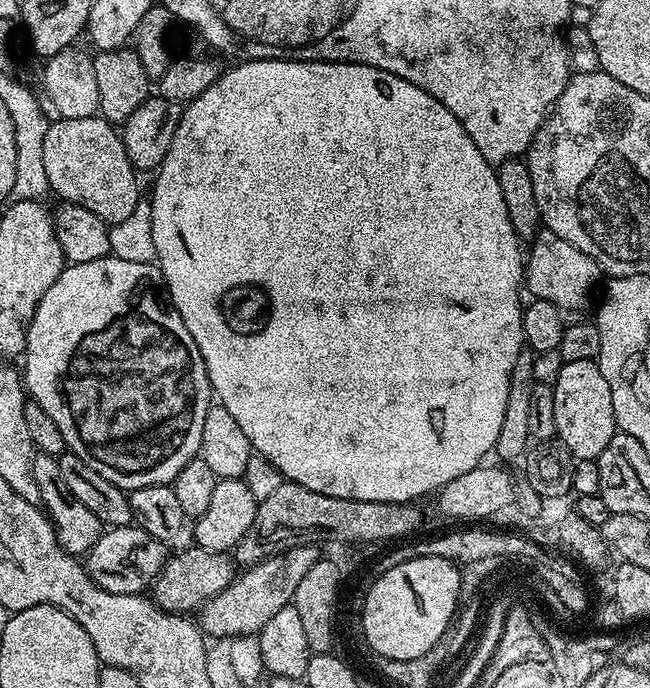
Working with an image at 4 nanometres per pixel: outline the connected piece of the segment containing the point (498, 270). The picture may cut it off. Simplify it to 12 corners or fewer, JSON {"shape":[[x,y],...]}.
{"shape":[[246,60],[155,263],[285,481],[406,504],[525,347],[497,169],[416,91]]}

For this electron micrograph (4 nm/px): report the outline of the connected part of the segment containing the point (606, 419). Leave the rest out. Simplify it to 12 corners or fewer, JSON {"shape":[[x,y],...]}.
{"shape":[[596,360],[561,363],[559,443],[595,462],[616,431],[610,382]]}

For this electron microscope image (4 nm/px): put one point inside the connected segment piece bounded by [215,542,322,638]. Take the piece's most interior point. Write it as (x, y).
(254, 597)

